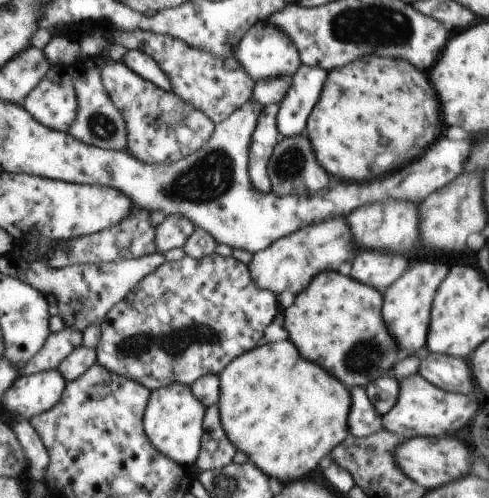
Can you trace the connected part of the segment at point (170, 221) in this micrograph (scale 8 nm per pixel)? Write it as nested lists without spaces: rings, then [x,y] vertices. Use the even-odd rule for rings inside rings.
[[[167,215],[164,222],[156,226],[156,250],[164,255],[168,250],[183,248],[194,229],[192,220],[185,216]]]

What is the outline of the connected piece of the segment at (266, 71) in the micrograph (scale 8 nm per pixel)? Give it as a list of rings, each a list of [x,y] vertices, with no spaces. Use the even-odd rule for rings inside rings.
[[[268,18],[260,20],[252,26],[250,30],[241,38],[240,44],[237,46],[236,58],[238,64],[246,70],[246,74],[256,82],[262,78],[282,78],[284,76],[294,76],[294,73],[300,68],[302,62],[300,54],[296,50],[296,46],[292,44],[292,38],[272,26],[270,22],[266,22]]]

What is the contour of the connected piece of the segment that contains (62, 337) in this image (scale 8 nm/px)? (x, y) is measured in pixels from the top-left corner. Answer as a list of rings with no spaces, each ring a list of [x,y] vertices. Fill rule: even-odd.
[[[64,326],[59,332],[50,333],[40,352],[30,358],[28,364],[20,369],[20,374],[38,374],[46,370],[56,370],[68,354],[72,354],[78,346],[83,345],[83,338],[78,330]]]

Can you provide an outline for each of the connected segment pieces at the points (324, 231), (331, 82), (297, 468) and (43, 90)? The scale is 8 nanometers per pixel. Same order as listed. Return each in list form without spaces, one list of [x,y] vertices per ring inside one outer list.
[[[346,217],[332,218],[320,224],[306,226],[302,230],[279,238],[268,248],[255,252],[248,264],[248,270],[256,286],[262,290],[271,290],[276,296],[289,291],[296,296],[317,274],[324,271],[338,271],[343,262],[353,257],[353,253],[355,253],[354,240]]]
[[[374,55],[363,56],[362,58],[357,58],[354,62],[342,66],[338,70],[334,69],[329,71],[327,74],[326,82],[322,92],[320,93],[320,98],[316,106],[312,109],[310,116],[308,117],[308,122],[306,125],[305,135],[312,145],[316,162],[324,168],[324,172],[327,172],[331,177],[335,177],[337,180],[344,182],[370,182],[370,180],[376,180],[384,174],[390,174],[394,170],[398,170],[400,166],[406,166],[408,162],[412,162],[414,158],[420,158],[425,150],[434,144],[434,141],[438,139],[438,136],[442,134],[442,116],[440,116],[440,106],[438,106],[438,98],[436,98],[436,92],[434,88],[430,86],[430,82],[426,80],[426,76],[420,72],[413,64],[408,61],[395,58],[384,58]]]
[[[288,338],[278,344],[262,342],[229,362],[219,374],[217,405],[224,432],[237,450],[248,456],[270,478],[292,482],[316,470],[318,462],[326,454],[330,454],[336,444],[342,444],[346,440],[349,433],[348,416],[352,406],[349,390],[324,368],[298,356],[296,346]]]
[[[49,67],[46,78],[22,105],[40,124],[66,133],[77,115],[77,94],[70,71]]]

